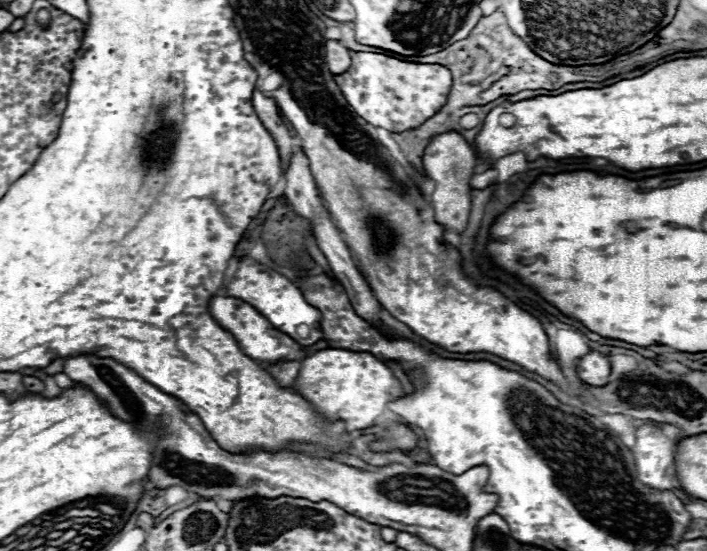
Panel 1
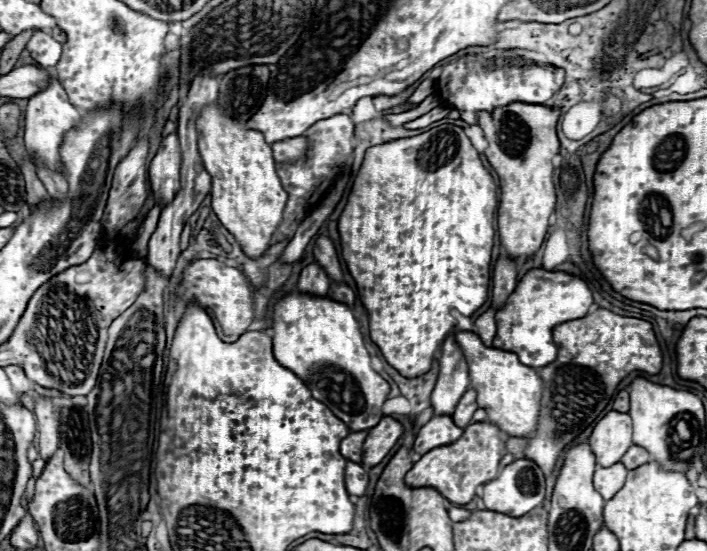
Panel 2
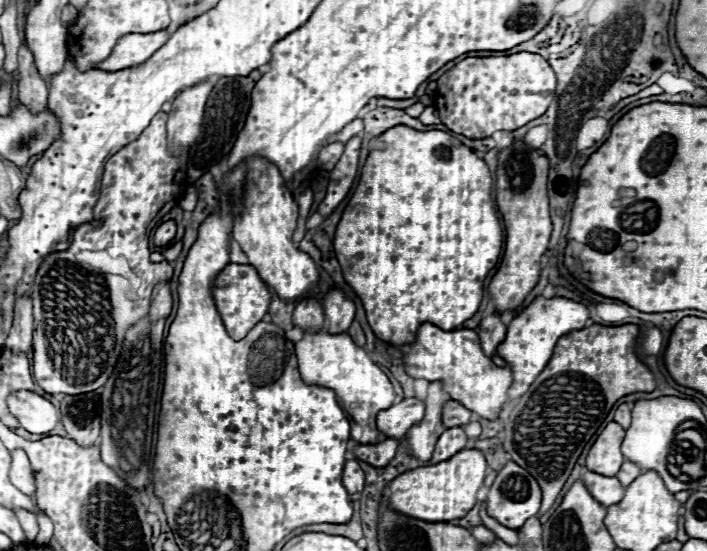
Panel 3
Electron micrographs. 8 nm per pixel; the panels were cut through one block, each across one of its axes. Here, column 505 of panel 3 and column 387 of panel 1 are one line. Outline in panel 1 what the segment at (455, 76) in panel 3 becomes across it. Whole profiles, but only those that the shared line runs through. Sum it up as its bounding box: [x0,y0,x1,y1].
[334,52,452,132]

